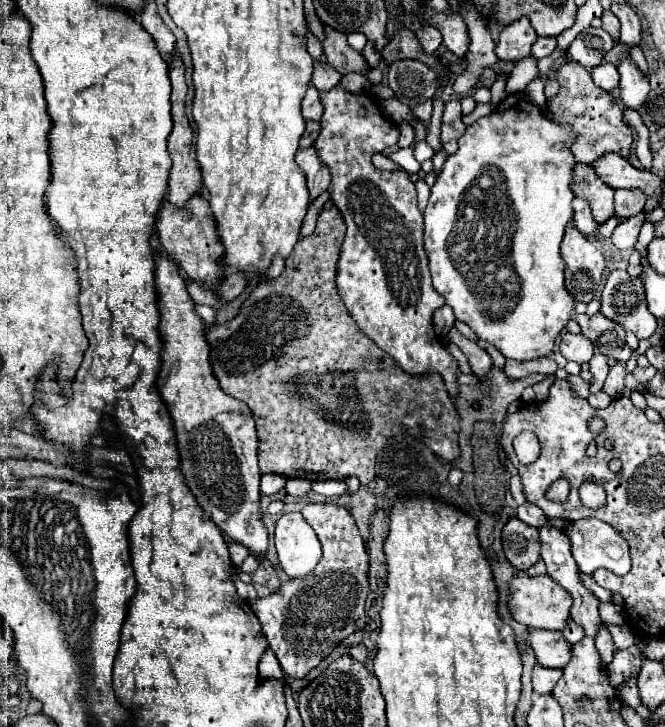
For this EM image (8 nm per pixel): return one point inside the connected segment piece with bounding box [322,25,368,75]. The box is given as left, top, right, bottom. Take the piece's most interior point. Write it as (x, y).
(340, 56)

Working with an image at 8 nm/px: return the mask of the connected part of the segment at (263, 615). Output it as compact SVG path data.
M308 503L302 507L302 515L308 525L316 531L322 543L322 559L316 565L314 573L302 577L302 581L286 581L280 589L268 597L262 597L252 605L252 611L260 619L262 631L268 639L270 649L276 653L282 671L292 679L304 679L320 661L324 661L348 635L366 625L364 601L368 595L368 553L360 531L354 523L352 513L346 507L332 505L332 503Z

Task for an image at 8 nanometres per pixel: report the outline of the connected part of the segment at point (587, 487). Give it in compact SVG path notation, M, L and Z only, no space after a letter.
M584 481L579 489L580 501L590 507L590 509L600 509L606 505L606 493L604 489L600 489L600 485L592 483L592 481Z

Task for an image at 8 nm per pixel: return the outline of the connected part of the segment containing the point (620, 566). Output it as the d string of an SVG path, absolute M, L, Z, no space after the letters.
M588 517L588 519L578 519L568 523L566 533L570 537L572 543L572 555L580 567L582 573L586 575L594 575L596 569L606 567L610 571L614 571L616 575L624 575L630 569L630 553L628 553L628 543L616 533L616 529L612 529L608 523L596 519L596 517Z

